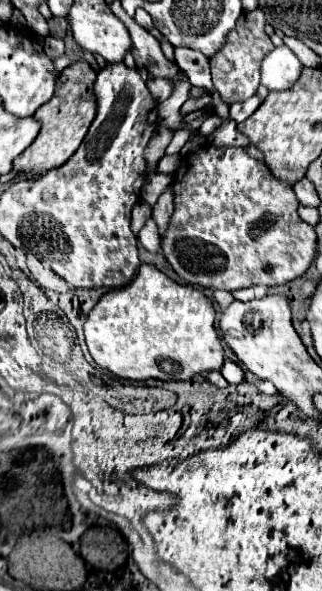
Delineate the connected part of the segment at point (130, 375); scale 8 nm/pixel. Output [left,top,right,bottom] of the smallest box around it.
[84,264,224,380]

